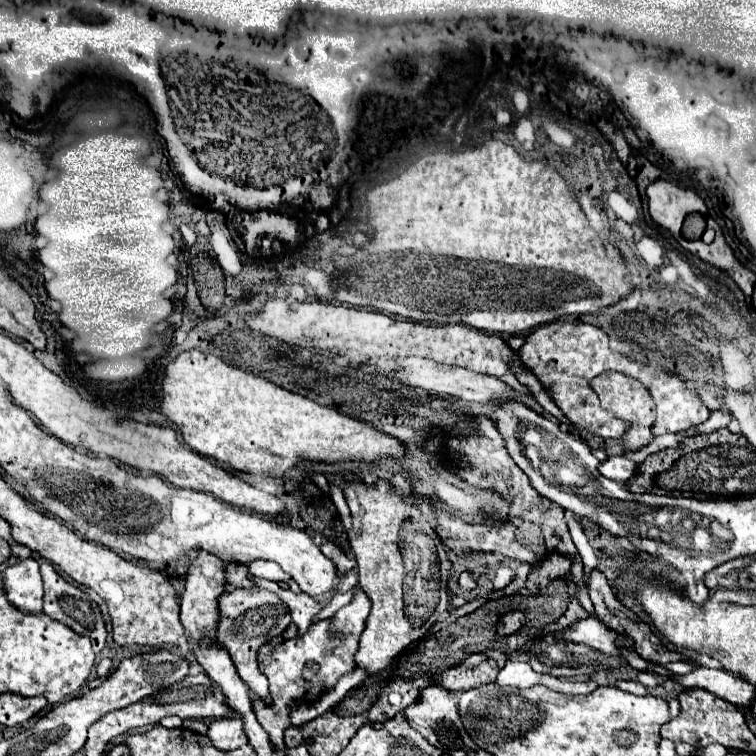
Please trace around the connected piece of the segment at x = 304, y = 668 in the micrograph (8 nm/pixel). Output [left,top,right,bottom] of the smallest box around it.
[253,587,371,749]

